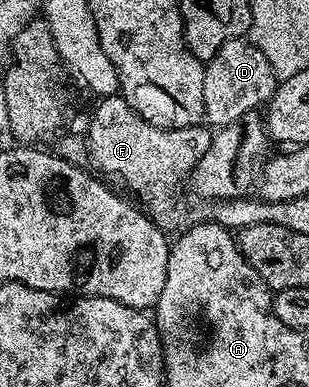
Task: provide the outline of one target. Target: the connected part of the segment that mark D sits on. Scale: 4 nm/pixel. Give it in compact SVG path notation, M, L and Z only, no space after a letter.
M237 37L224 43L211 61L204 65L204 111L205 120L211 126L221 127L239 121L246 113L255 112L274 93L276 78L272 63L264 56L264 51L256 47L246 37Z

